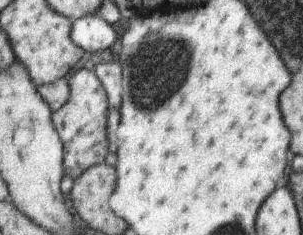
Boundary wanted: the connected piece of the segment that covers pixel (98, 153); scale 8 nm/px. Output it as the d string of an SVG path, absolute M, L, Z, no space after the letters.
M86 69L73 71L68 79L68 99L66 103L56 110L56 129L60 129L60 136L64 137L64 174L72 180L81 176L92 165L99 165L106 157L107 122L106 122L106 97L102 83L94 73Z

